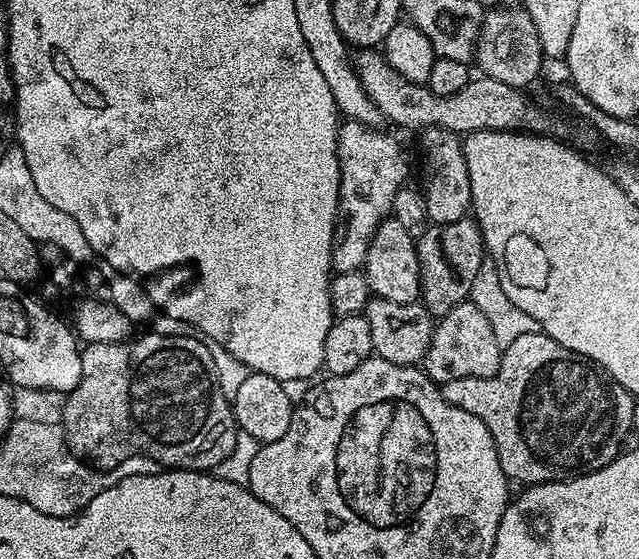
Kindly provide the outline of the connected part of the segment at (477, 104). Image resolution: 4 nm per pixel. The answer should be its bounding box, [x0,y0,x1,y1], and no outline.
[353,48,570,140]

